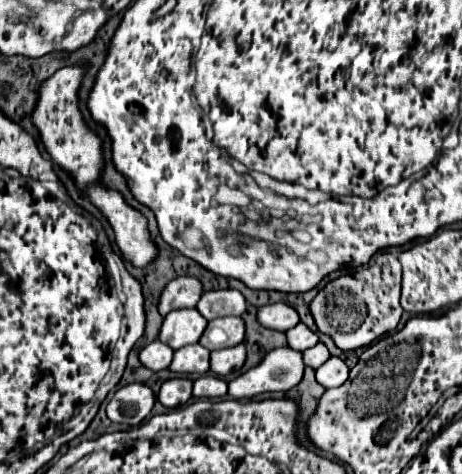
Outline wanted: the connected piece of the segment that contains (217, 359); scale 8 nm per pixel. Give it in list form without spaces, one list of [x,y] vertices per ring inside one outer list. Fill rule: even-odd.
[[[243,344],[233,346],[233,348],[223,348],[223,350],[213,350],[211,352],[211,372],[219,376],[227,376],[231,372],[241,370],[245,362],[245,350]]]

